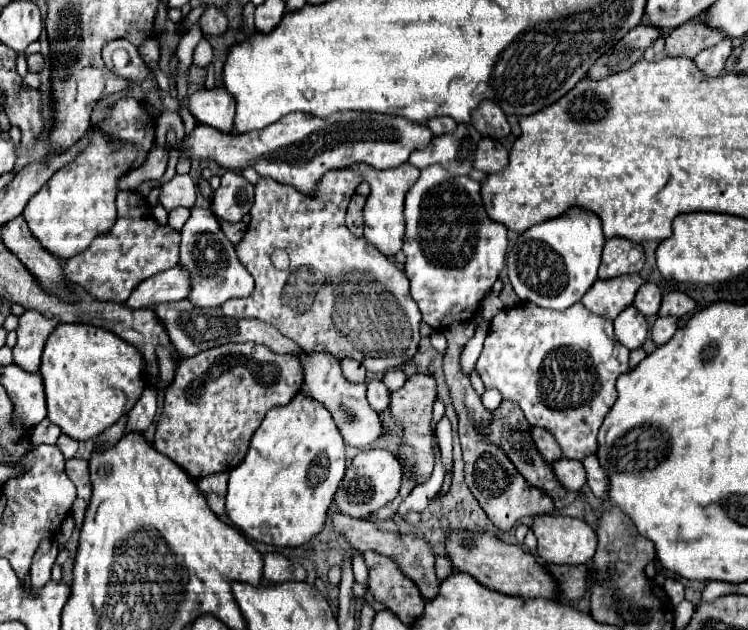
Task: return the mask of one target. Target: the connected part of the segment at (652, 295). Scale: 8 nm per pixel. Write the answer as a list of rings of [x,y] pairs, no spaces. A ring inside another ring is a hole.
[[[644,283],[644,285],[638,289],[632,305],[634,305],[640,313],[644,313],[646,317],[650,317],[650,315],[656,315],[656,313],[658,313],[660,299],[662,299],[662,293],[660,293],[658,285],[656,285],[656,283]]]

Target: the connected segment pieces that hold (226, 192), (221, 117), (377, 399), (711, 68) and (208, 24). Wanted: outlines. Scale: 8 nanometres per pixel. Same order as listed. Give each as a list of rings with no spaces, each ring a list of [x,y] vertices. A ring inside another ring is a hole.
[[[228,171],[216,189],[210,211],[218,221],[238,223],[250,211],[254,201],[254,185],[248,183],[240,173]]]
[[[226,89],[196,91],[188,99],[190,113],[206,125],[216,125],[226,133],[234,129],[234,101]]]
[[[370,381],[368,383],[368,403],[376,413],[382,413],[390,405],[390,391],[382,381]]]
[[[724,39],[718,45],[708,47],[702,53],[698,53],[694,57],[694,63],[708,77],[716,77],[716,75],[720,75],[724,71],[724,63],[730,57],[730,51],[732,51],[732,41],[730,39]]]
[[[206,7],[206,11],[202,13],[202,17],[200,17],[198,23],[200,23],[200,29],[202,29],[202,33],[206,37],[208,35],[220,35],[228,27],[226,15],[220,9],[216,9],[216,7]]]

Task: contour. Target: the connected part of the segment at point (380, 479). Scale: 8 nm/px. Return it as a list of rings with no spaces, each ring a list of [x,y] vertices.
[[[384,449],[360,451],[352,459],[352,463],[334,495],[334,503],[336,503],[338,511],[342,511],[350,517],[366,519],[366,517],[374,515],[380,507],[390,503],[396,497],[400,485],[402,485],[402,465],[394,453],[384,451]]]

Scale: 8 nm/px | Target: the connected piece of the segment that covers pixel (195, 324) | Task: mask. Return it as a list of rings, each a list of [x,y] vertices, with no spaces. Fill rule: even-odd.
[[[176,301],[172,305],[160,305],[160,309],[154,309],[156,315],[160,315],[160,321],[164,321],[164,327],[168,329],[168,335],[172,339],[172,345],[182,357],[194,357],[200,351],[224,345],[224,343],[244,343],[244,341],[254,341],[270,347],[276,353],[282,355],[296,355],[298,345],[284,335],[280,335],[272,325],[264,325],[260,321],[236,321],[232,317],[224,317],[220,313],[220,307],[216,309],[196,309],[194,305],[188,305],[188,301]]]

